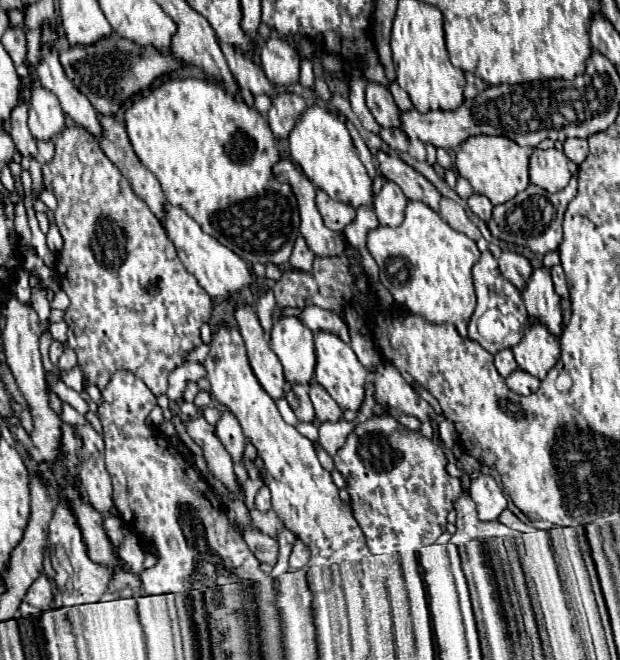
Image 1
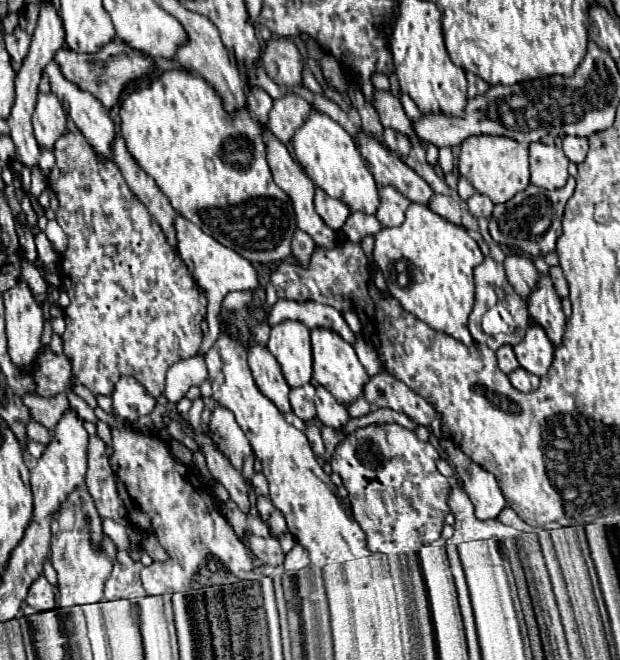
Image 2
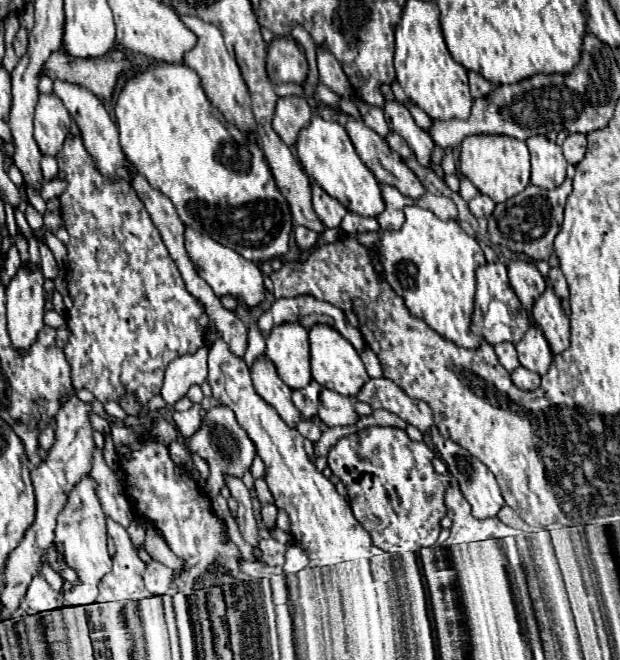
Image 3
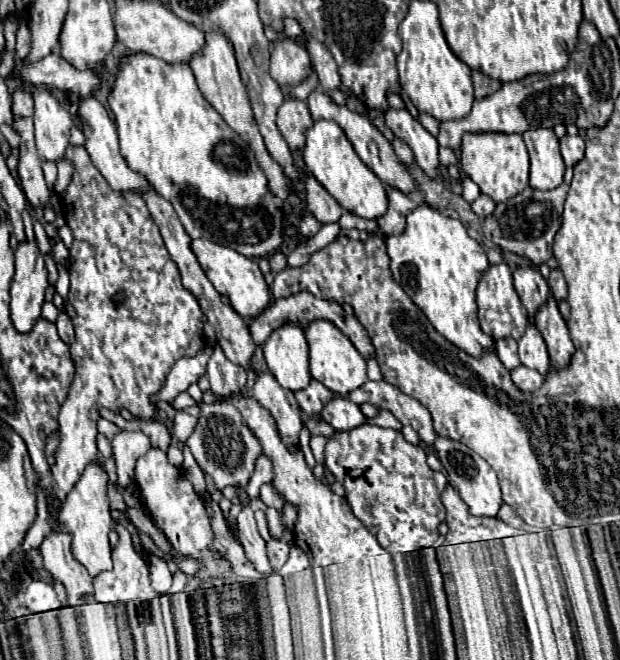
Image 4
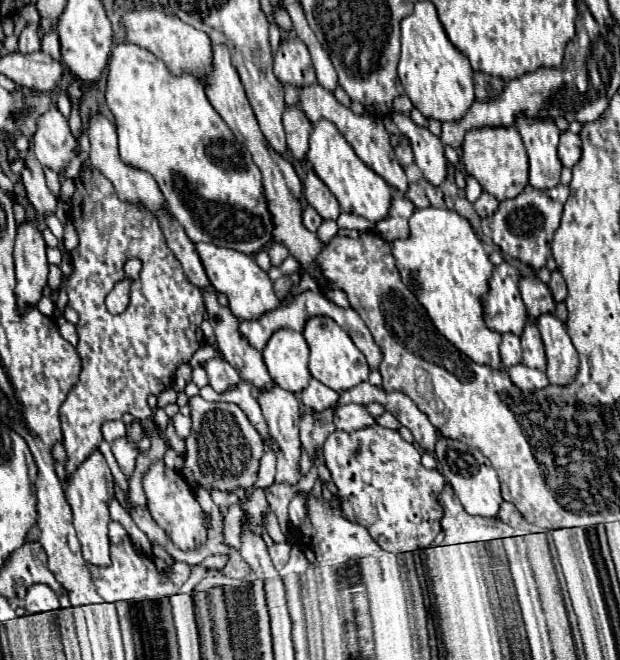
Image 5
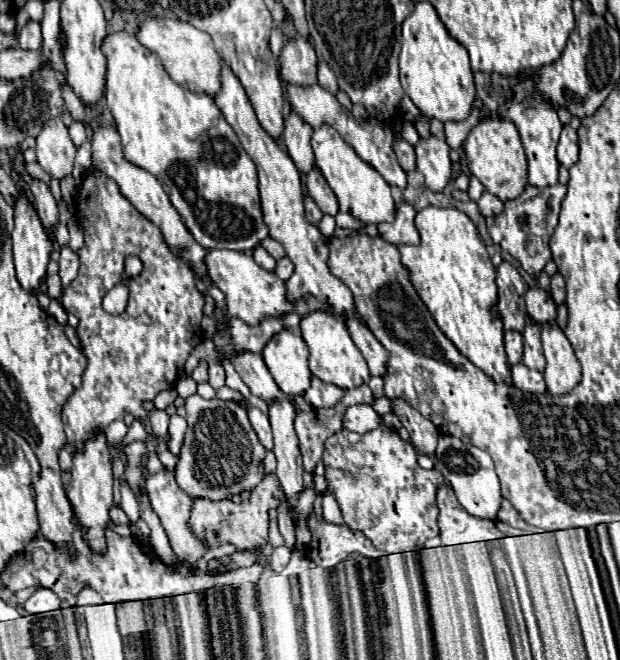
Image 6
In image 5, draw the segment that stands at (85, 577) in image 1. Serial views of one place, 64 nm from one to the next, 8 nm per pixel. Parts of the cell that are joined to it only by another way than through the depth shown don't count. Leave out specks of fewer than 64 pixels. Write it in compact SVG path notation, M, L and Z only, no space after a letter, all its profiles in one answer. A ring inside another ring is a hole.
M96 448L74 472L66 488L66 500L74 514L74 528L78 534L78 540L82 544L82 556L86 562L96 566L108 566L110 554L108 554L108 504L114 498L114 478L112 472L102 456L102 452Z

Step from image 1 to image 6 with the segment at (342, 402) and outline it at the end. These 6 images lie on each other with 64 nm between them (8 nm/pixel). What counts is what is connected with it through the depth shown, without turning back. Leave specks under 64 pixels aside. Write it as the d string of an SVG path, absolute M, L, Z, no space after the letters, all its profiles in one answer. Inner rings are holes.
M316 310L316 312L306 314L300 320L300 330L302 330L302 338L304 338L306 346L310 348L310 372L316 378L330 382L330 384L344 388L344 390L362 386L370 380L364 356L356 348L356 344L352 342L346 326L342 322L338 322L330 312Z

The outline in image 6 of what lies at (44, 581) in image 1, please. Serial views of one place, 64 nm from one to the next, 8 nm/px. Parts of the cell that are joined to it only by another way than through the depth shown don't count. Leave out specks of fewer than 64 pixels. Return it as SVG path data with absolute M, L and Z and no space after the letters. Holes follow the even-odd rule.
M38 588L26 602L24 602L24 610L28 614L44 614L44 612L52 612L60 608L60 598L48 590L48 588Z

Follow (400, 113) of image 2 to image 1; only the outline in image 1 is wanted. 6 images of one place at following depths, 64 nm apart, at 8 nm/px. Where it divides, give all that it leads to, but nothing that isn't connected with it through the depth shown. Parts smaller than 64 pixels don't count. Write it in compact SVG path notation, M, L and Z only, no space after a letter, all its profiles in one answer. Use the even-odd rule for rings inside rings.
M368 82L366 86L366 104L370 108L370 112L374 114L376 122L382 128L400 128L400 110L390 94L388 88L380 86L380 84L372 84Z

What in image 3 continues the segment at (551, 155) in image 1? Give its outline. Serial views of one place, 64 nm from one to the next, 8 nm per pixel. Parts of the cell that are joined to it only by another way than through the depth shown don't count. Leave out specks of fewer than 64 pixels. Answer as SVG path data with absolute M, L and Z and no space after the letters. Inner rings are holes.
M542 134L530 136L526 144L532 162L530 182L544 190L558 188L566 178L566 166L568 166L566 158L562 156L562 148Z

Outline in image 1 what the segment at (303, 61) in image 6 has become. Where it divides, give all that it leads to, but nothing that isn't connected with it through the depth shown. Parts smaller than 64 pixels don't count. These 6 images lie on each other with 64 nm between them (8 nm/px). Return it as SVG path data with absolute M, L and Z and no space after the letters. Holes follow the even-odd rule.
M268 38L260 52L260 64L276 86L290 86L300 78L300 54L288 40Z

